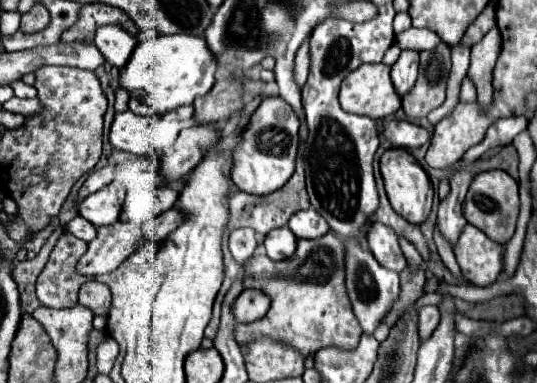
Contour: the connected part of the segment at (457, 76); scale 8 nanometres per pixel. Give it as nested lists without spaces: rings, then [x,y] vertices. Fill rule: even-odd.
[[[457,43],[451,47],[451,59],[453,59],[453,69],[451,69],[451,77],[449,77],[449,91],[447,91],[447,99],[441,107],[437,107],[437,111],[431,111],[427,115],[427,119],[435,125],[437,121],[441,121],[445,115],[449,115],[453,111],[453,107],[459,103],[459,87],[461,81],[465,79],[465,73],[469,69],[469,53],[471,47]]]

